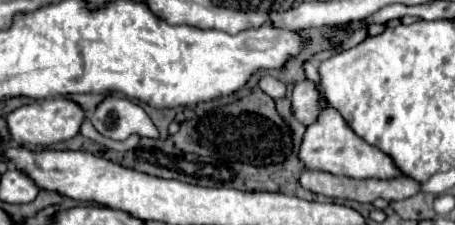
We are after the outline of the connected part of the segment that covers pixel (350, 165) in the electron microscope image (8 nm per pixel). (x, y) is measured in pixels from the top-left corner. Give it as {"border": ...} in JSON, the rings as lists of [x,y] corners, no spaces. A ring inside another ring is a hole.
{"border":[[[321,99],[321,111],[319,121],[307,127],[305,139],[299,149],[299,157],[309,169],[327,171],[333,175],[345,175],[353,179],[395,179],[403,177],[403,171],[395,165],[395,161],[383,153],[381,149],[367,145],[353,129],[343,121],[343,117],[337,113],[337,109],[327,107],[327,101]]]}

